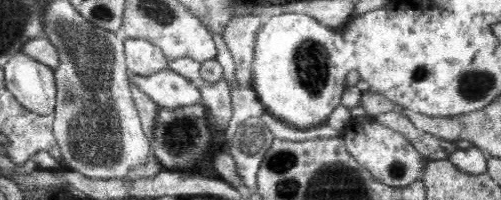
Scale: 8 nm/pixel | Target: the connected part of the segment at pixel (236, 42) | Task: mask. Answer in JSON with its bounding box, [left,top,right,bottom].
[223,16,262,86]

